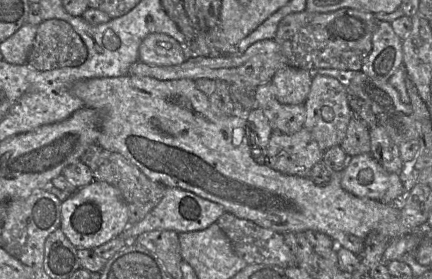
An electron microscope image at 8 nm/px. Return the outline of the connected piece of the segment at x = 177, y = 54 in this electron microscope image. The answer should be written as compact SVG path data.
M163 33L148 34L139 46L139 60L149 65L177 66L189 58L182 44Z

